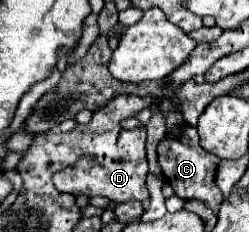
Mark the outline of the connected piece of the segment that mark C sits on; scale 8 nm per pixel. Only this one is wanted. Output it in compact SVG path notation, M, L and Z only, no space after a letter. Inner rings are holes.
M186 127L186 133L180 139L166 137L158 147L158 159L160 159L160 167L162 167L166 181L172 185L172 189L178 197L200 199L208 207L214 209L216 214L218 213L223 197L220 189L214 183L214 175L216 175L216 167L218 167L220 159L216 155L202 151L196 127ZM210 195L214 195L214 197L210 197Z

